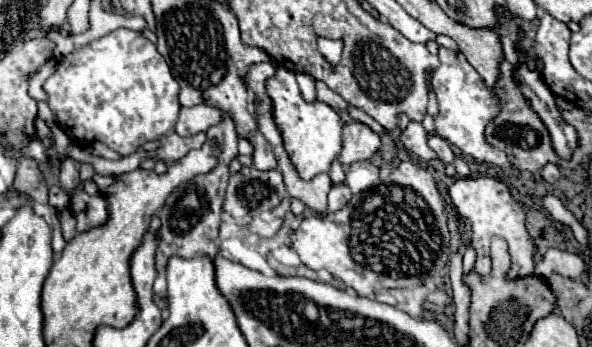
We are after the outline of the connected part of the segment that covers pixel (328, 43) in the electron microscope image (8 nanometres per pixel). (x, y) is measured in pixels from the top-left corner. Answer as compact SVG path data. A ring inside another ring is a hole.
M319 36L317 50L331 66L337 66L341 60L341 52L343 52L343 40L329 40L329 38Z

